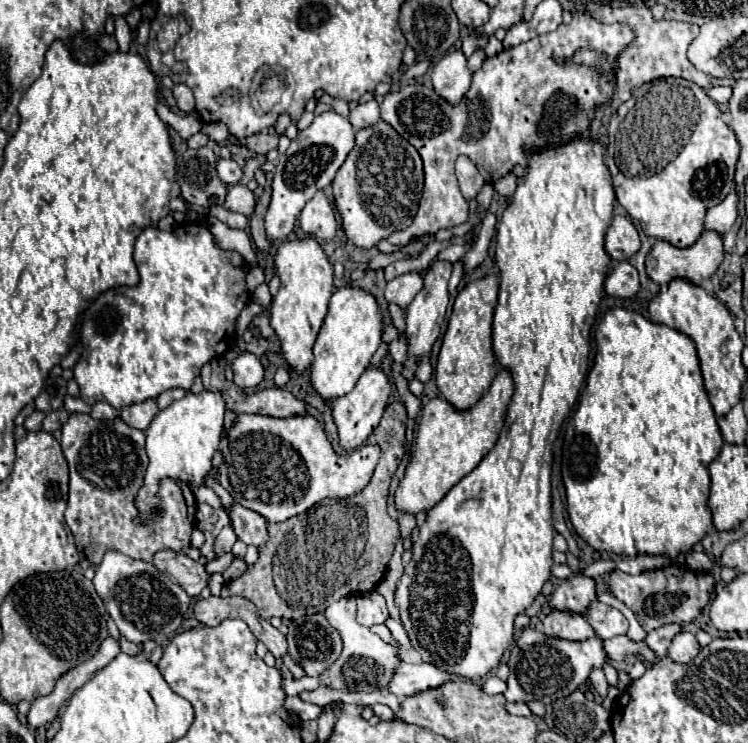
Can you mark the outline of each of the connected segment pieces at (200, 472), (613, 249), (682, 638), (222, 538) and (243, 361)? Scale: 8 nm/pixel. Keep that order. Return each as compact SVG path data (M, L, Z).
M203 390L199 394L187 392L181 400L175 400L169 408L161 410L153 424L145 430L147 434L147 456L149 456L149 468L145 476L145 484L141 492L137 494L137 508L141 516L157 508L157 490L159 480L163 478L175 478L187 482L191 488L197 488L207 472L211 470L211 458L219 446L221 430L223 430L223 416L225 416L225 400L221 392Z
M615 216L607 234L605 234L605 250L611 260L629 260L639 250L639 234L627 216Z
M683 630L673 638L673 642L667 650L667 656L677 664L689 664L699 654L699 650L701 650L701 646L695 640L695 636L691 632Z
M225 526L225 528L219 532L219 536L215 538L215 556L221 558L223 554L231 552L235 540L237 540L237 536L235 536L233 528L231 528L231 526Z
M245 352L233 360L233 372L235 372L233 382L239 388L257 388L263 382L263 364L251 352Z

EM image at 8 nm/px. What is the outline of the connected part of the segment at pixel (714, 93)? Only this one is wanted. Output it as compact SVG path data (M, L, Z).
M714 86L708 91L708 95L717 103L728 103L732 95L732 88L725 86Z

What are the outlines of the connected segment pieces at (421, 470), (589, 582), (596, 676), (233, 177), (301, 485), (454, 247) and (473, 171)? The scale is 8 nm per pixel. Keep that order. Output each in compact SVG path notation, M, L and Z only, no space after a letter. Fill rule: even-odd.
M501 370L495 376L491 388L469 412L457 412L441 396L429 400L423 406L413 456L405 468L403 480L395 490L395 508L399 512L411 516L417 516L419 512L429 512L435 504L439 504L445 498L445 494L461 478L465 478L481 462L481 458L497 442L511 394L513 394L513 380L509 372Z
M583 574L567 578L549 598L549 610L563 610L585 616L589 604L595 600L595 580Z
M603 670L593 672L593 676L589 676L589 680L591 680L593 690L599 694L599 698L605 698L605 696L607 696L607 688L609 688L609 684L607 684L607 680L605 680Z
M229 158L229 160L219 160L217 162L217 174L227 186L233 186L233 184L237 184L241 180L243 170L241 170L241 166L235 160Z
M239 414L235 424L229 430L227 456L219 464L217 480L231 494L231 498L237 504L261 514L267 522L285 522L287 518L309 510L313 504L317 504L323 498L347 498L347 496L359 494L369 484L373 470L377 466L379 454L381 454L381 450L371 444L355 448L355 450L347 452L345 456L337 454L323 432L323 426L311 414L291 416L291 418ZM235 458L245 460L245 464L241 464L239 468L229 466L229 460L233 462Z
M451 244L451 246L447 246L447 248L443 248L431 262L429 262L429 266L421 272L421 276L425 276L429 270L431 270L431 266L435 264L435 262L439 262L439 260L447 260L447 262L451 262L451 264L455 264L467 250L471 248L471 244Z
M459 156L457 164L455 164L455 172L459 178L459 188L465 200L475 200L477 194L481 192L481 188L485 186L483 176L479 174L477 166L467 158L467 156Z

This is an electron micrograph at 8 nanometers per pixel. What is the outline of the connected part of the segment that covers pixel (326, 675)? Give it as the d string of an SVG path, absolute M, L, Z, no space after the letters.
M345 596L339 602L331 604L325 610L325 618L341 634L343 652L335 660L335 664L323 672L321 684L327 688L341 690L341 692L373 692L373 690L387 692L389 682L395 674L395 666L399 666L401 662L401 648L383 642L377 634L373 634L369 628L361 626L355 620L355 598L353 596Z

